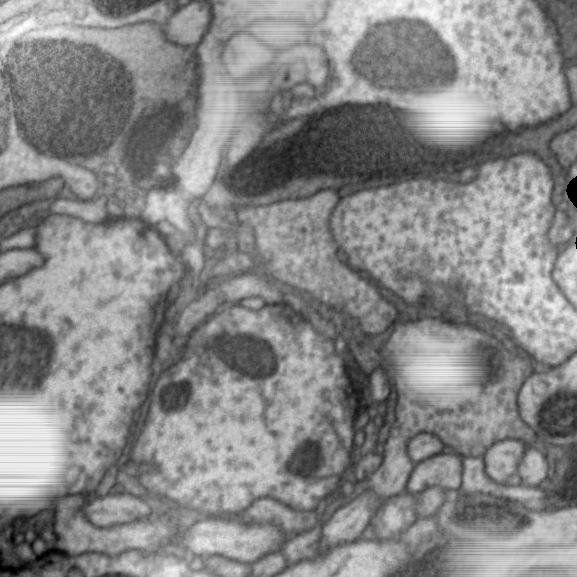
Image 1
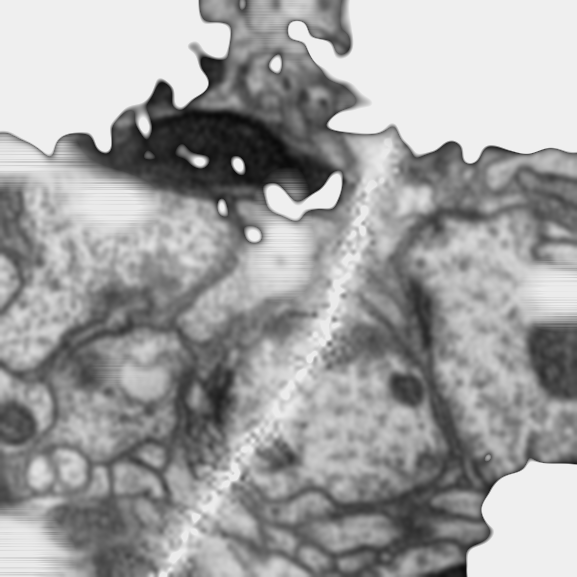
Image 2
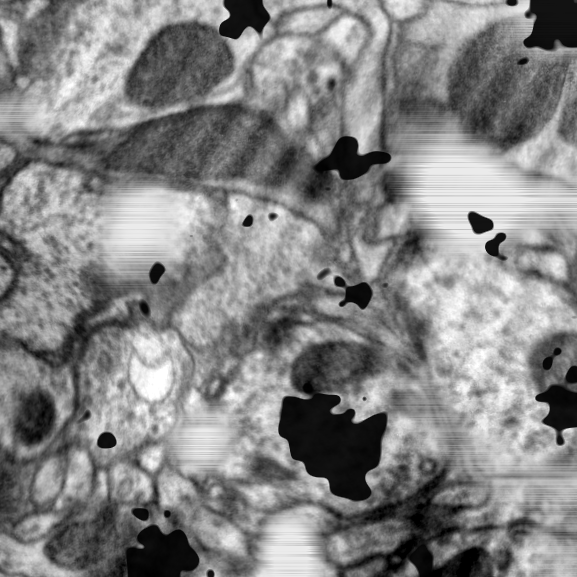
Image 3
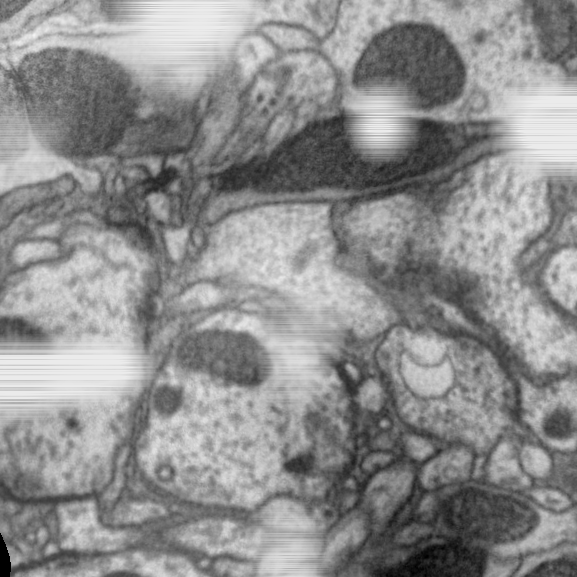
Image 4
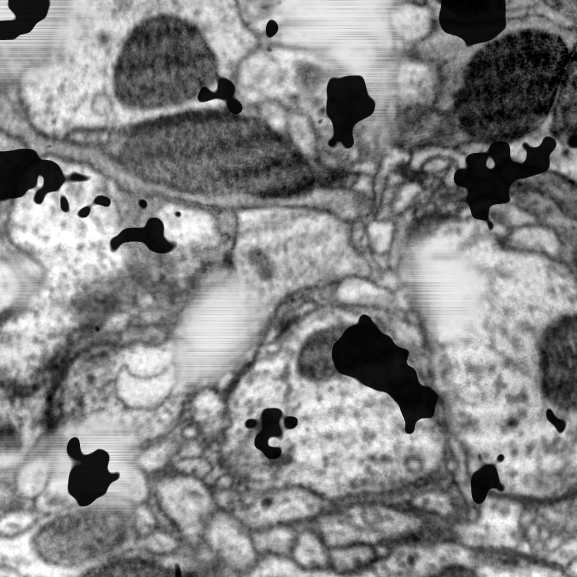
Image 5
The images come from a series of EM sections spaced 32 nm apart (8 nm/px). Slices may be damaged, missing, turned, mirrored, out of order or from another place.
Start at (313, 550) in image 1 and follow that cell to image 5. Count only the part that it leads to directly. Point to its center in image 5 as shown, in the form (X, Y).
(278, 540)

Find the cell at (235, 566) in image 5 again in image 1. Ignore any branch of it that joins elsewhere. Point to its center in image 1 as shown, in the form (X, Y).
(349, 522)

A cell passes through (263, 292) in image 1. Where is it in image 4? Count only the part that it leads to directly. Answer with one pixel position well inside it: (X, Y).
(205, 296)

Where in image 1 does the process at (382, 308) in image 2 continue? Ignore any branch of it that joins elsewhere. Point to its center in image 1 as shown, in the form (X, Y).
(196, 311)

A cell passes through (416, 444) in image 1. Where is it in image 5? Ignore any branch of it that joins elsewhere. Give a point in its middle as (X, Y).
(157, 456)

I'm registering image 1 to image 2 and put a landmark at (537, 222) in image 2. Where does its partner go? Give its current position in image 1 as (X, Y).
(43, 230)

